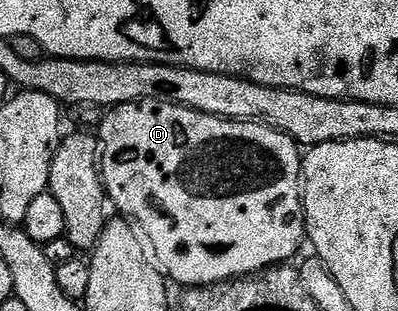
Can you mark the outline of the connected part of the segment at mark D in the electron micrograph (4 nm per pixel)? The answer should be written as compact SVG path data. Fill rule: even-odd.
M160 100L129 102L110 109L104 116L107 117L104 118L99 132L97 131L97 139L101 145L101 175L108 201L113 205L114 211L115 208L119 211L116 213L120 217L137 225L138 231L145 237L153 256L153 251L155 251L154 259L168 281L176 280L179 286L199 288L203 285L221 283L224 280L235 280L239 276L262 272L263 269L270 269L276 265L286 265L291 260L290 256L302 244L305 244L301 199L303 156L300 145L296 144L293 138L264 124L254 124L251 120L226 120L213 114L201 114L197 110L189 110L180 104L162 104Z

